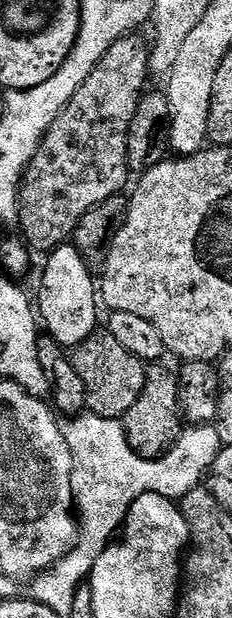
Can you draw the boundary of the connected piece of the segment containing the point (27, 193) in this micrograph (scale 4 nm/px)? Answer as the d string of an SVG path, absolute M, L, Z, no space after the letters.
M130 34L119 38L101 61L91 70L87 82L75 90L67 106L55 118L55 122L41 139L41 145L31 158L25 175L21 178L21 197L17 199L17 218L20 235L34 253L48 254L66 243L77 229L77 224L99 202L107 198L120 196L126 190L125 183L131 179L129 159L127 158L127 134L131 128L131 118L146 91L145 79L150 79L149 54L150 45L140 40L140 35Z

